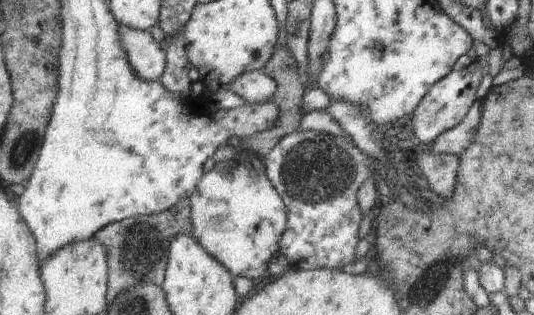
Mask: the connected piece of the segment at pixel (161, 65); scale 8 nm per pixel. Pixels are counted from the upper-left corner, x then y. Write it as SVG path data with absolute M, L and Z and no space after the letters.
M119 25L117 32L132 71L144 81L159 81L166 67L166 52L151 33L125 25Z

